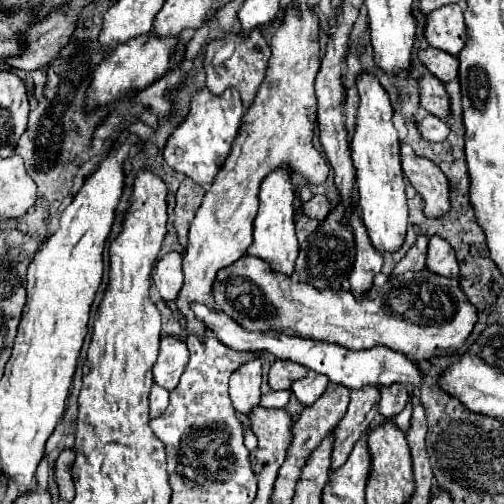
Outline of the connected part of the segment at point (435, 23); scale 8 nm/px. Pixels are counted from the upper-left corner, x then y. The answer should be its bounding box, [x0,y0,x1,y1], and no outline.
[424,4,466,54]

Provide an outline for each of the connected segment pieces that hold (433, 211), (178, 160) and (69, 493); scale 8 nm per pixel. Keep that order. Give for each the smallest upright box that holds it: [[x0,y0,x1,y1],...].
[[402,156,450,218],[162,88,244,186],[54,450,74,502]]

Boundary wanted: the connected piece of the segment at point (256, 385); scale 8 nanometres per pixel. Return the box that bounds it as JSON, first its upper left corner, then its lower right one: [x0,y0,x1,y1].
[230,360,262,414]

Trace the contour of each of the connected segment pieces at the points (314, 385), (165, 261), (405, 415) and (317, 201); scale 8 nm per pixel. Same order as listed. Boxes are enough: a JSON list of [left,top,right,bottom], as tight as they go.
[[290,372,328,406],[152,252,184,302],[392,402,412,432],[302,196,330,220]]

